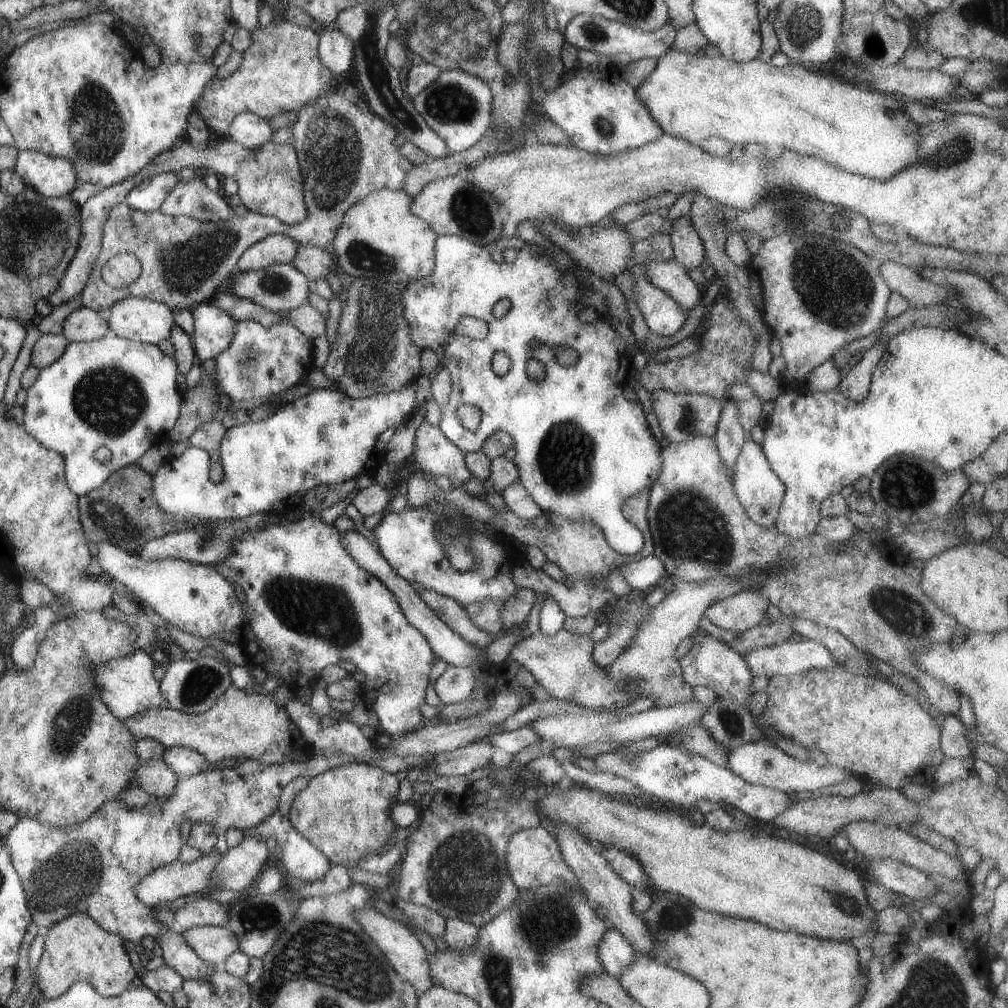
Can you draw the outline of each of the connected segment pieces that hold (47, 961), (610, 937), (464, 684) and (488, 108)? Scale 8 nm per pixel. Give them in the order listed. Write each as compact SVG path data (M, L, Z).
M74 913L46 930L39 963L33 972L42 1000L66 993L74 983L90 983L103 997L124 992L137 972L126 951L126 940L98 926L87 914Z
M610 927L602 937L598 956L603 970L619 978L622 971L635 959L635 950L618 929Z
M449 668L436 680L435 690L441 703L446 706L467 700L474 695L476 678L470 668Z
M444 70L414 99L413 106L428 127L448 146L451 153L469 150L477 144L492 124L492 94L490 84L462 70Z

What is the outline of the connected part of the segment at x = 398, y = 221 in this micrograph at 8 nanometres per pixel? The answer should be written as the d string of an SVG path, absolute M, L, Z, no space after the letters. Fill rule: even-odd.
M372 190L368 196L354 202L343 217L342 226L338 228L334 240L330 242L330 253L334 256L334 264L340 272L356 279L379 277L384 282L408 284L422 280L434 272L436 266L435 243L439 238L426 222L410 212L412 197L403 190Z

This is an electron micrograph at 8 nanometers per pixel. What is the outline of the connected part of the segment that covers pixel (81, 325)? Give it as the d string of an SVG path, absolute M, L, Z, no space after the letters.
M87 307L78 308L66 317L62 336L69 343L102 338L109 332L107 316L108 312L96 312Z

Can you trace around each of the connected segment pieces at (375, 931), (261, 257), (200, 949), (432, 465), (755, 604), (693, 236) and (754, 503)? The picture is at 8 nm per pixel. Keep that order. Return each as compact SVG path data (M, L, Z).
M368 906L357 910L354 913L354 918L359 922L364 932L376 943L381 952L384 953L392 968L404 981L410 982L418 995L424 994L433 985L427 959L429 954L424 949L422 942L406 925L380 914L376 909Z
M272 234L263 240L252 244L238 260L232 281L238 274L246 274L252 270L265 269L272 264L291 264L298 252L299 244L284 236L284 234Z
M201 926L183 931L183 942L208 965L220 966L239 949L236 935L227 927Z
M426 422L416 430L414 458L423 471L423 475L433 480L446 476L452 487L461 488L471 473L465 464L465 454L443 436L439 426Z
M744 589L711 604L704 612L703 617L709 620L712 626L718 626L724 628L724 630L732 630L732 632L740 634L753 626L759 625L762 618L767 614L768 606L770 606L770 601L762 596L760 591Z
M687 216L676 218L671 223L673 226L670 232L674 250L673 260L690 272L698 268L705 258L703 242L693 227L693 222Z
M752 438L746 440L737 456L733 468L733 485L736 496L744 507L746 514L750 517L750 520L761 527L774 527L775 518L784 498L786 487L772 470L761 446L756 444Z

